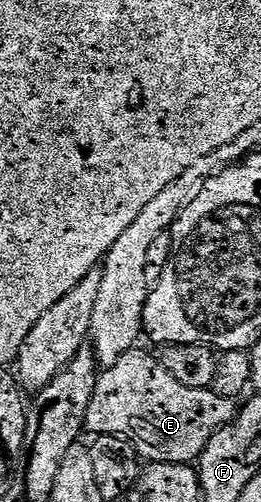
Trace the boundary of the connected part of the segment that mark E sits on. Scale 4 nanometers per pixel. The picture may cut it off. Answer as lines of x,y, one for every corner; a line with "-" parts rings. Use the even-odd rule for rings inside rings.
134,348
128,354
121,355
116,362
108,367
109,370
100,375
97,380
93,398
86,410
84,429
90,435
116,434
150,446
159,455
160,461
172,463
193,464
198,461
204,446
217,430
222,429
233,421
235,405
226,395
217,395
214,390
206,388
191,388
171,376
169,370
161,365
156,357
144,354
141,348

